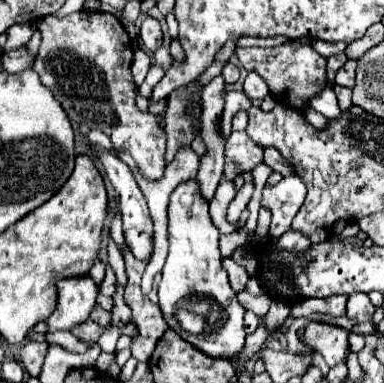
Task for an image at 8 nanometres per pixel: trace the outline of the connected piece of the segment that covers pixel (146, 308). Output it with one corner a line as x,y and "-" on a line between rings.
128,248
124,252
126,260
126,274
128,274
128,284
126,284
126,304
132,308
132,320
138,324
138,338
132,342
132,356
134,358
150,358
156,342
160,336
168,330
168,324
160,312
160,306
152,304
148,298
142,296
140,292
140,278
144,274
146,264
136,260

